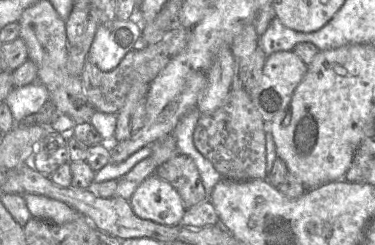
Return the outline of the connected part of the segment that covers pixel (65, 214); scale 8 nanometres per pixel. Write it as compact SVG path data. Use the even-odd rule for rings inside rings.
M24 194L23 198L32 217L55 224L76 220L81 214L67 204L43 195Z

